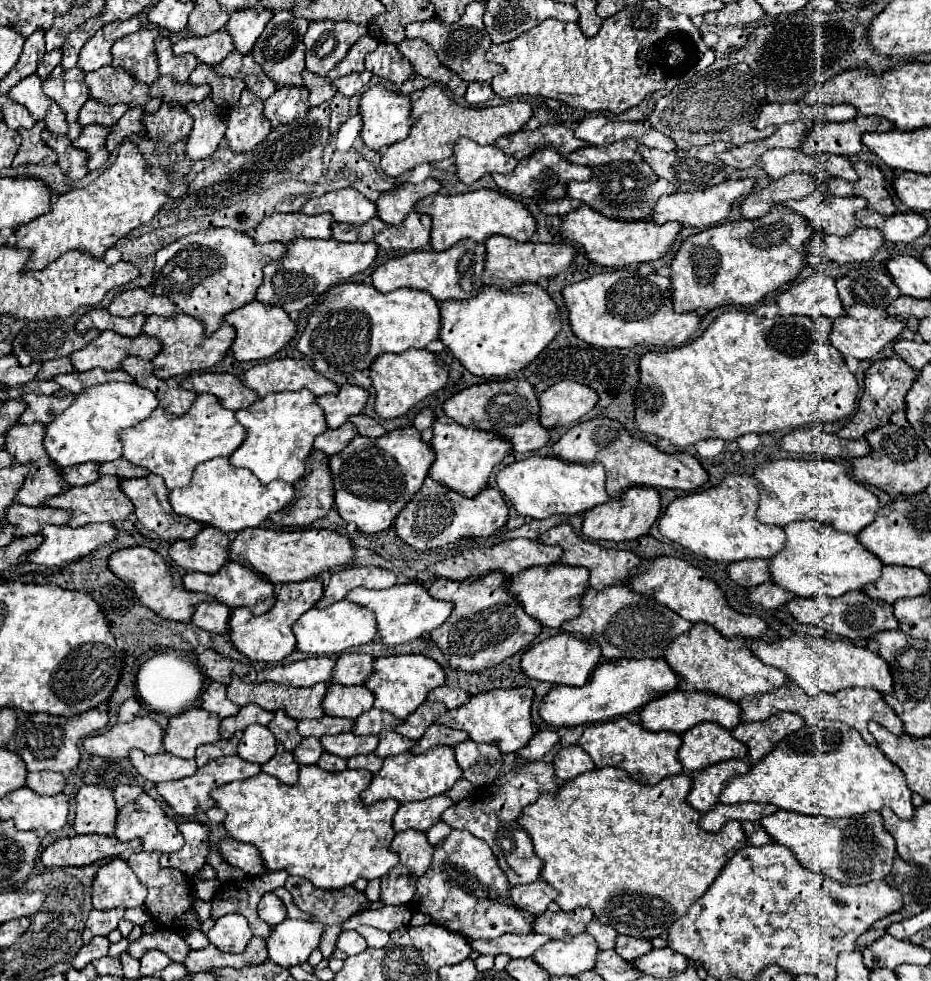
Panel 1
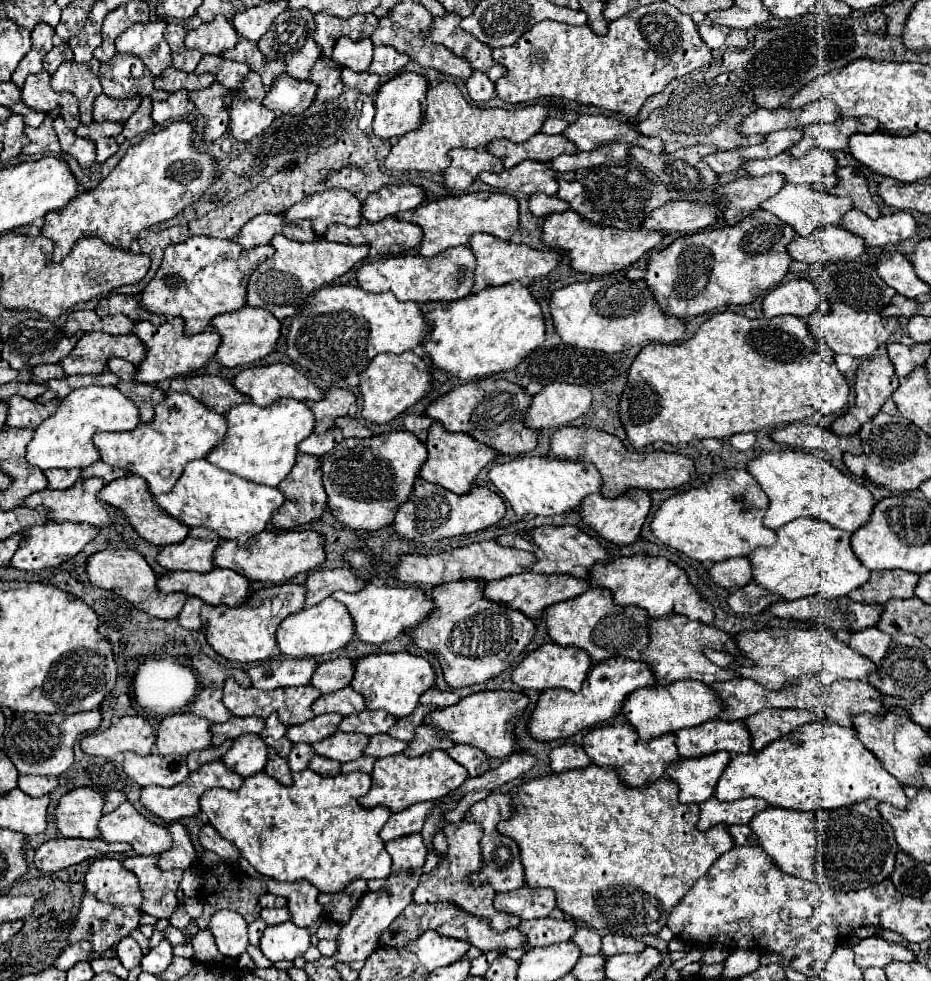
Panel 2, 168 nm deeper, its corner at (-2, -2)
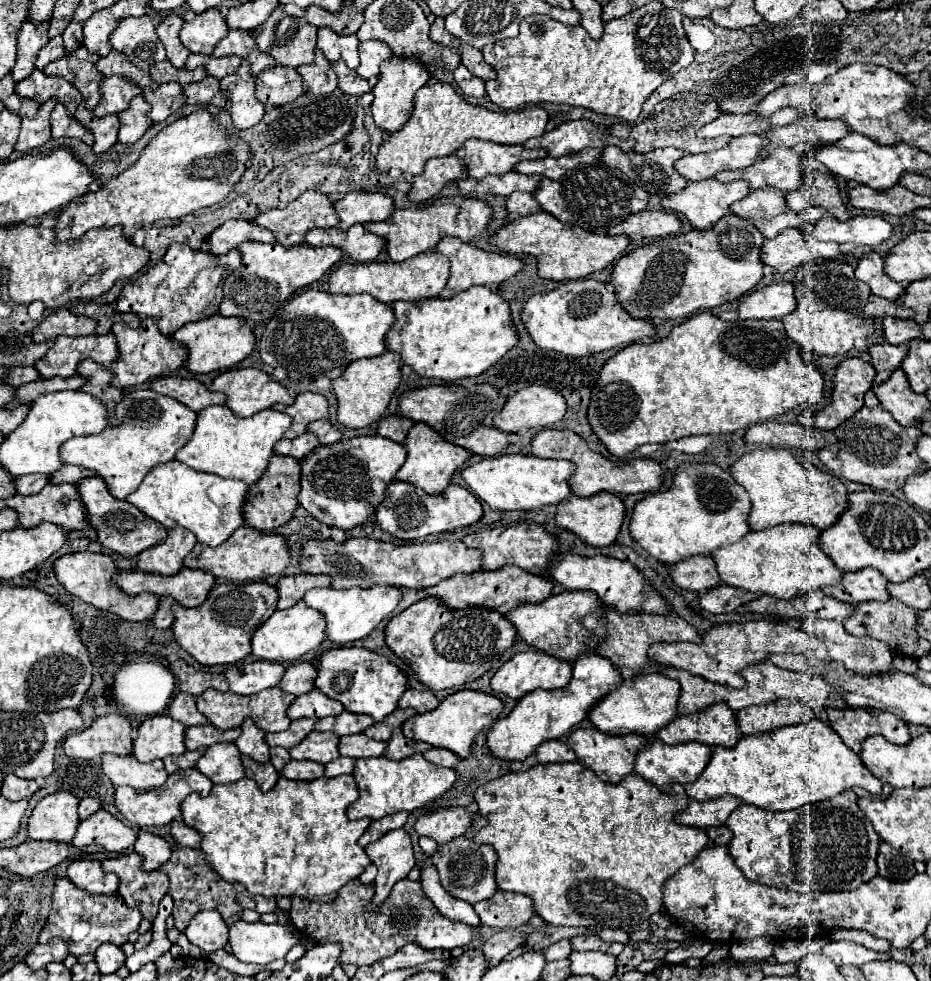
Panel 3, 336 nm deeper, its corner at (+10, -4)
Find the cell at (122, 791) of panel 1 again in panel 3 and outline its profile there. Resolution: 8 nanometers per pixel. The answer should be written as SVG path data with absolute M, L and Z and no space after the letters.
M84 798L84 800L80 800L78 816L84 820L84 818L92 816L94 812L98 812L100 808L102 808L102 804L100 804L100 800L98 800L98 798Z

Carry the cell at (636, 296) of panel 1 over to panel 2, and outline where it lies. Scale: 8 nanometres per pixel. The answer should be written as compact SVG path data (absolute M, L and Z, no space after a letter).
M624 272L574 282L554 290L550 296L550 316L556 334L570 346L594 352L620 352L650 342L672 344L684 336L684 322L674 316L660 314L660 308L644 280L628 280Z

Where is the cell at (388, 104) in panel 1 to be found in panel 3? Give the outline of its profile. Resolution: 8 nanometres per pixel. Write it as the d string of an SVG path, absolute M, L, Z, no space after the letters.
M400 58L388 60L388 64L384 64L384 68L380 68L378 82L372 88L374 102L372 102L370 108L372 108L374 124L380 130L384 130L384 132L396 132L396 130L400 130L408 122L408 118L412 114L416 90L422 88L428 82L428 78L430 78L430 74L416 60L400 60Z

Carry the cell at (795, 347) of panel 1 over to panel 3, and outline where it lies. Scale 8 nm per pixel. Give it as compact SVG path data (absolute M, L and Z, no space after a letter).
M698 312L658 342L636 342L614 354L594 386L588 420L596 436L614 456L626 456L642 444L666 444L694 434L728 434L758 422L776 420L798 406L824 402L824 378L802 360L800 346L790 340L780 320L724 322L710 312Z

